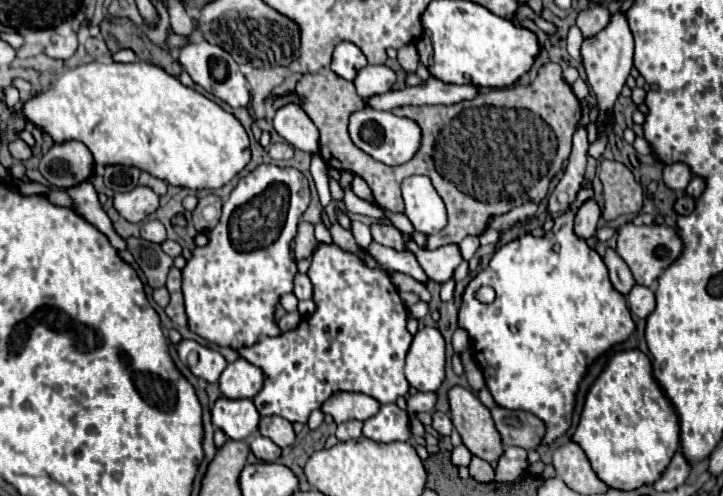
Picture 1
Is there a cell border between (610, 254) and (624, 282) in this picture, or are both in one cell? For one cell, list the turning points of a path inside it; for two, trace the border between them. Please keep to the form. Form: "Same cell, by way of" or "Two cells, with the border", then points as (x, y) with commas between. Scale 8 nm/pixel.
Same cell, by way of (623, 271)

